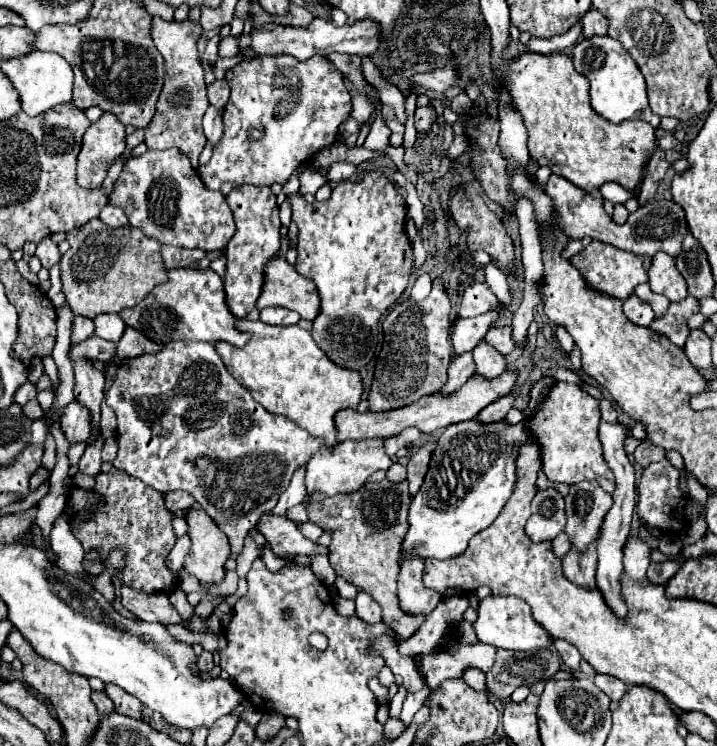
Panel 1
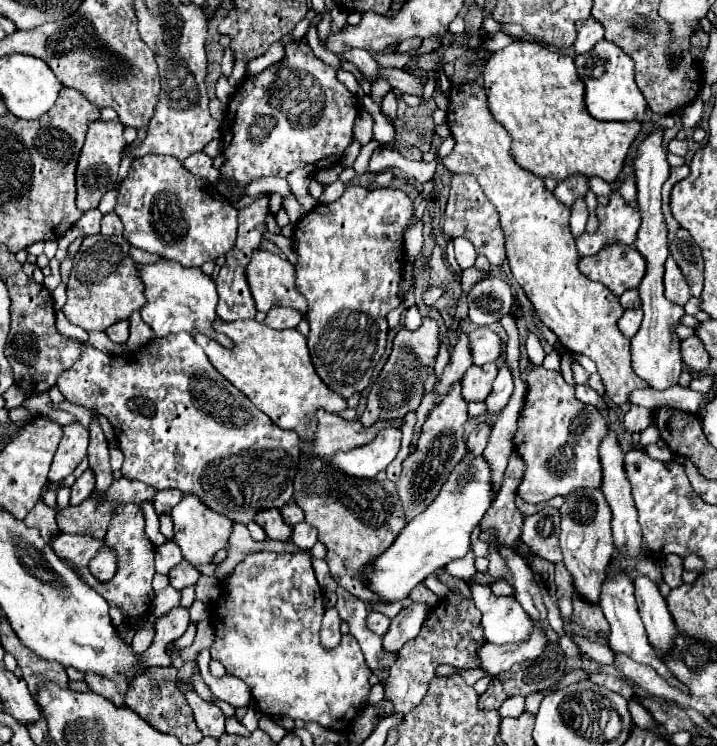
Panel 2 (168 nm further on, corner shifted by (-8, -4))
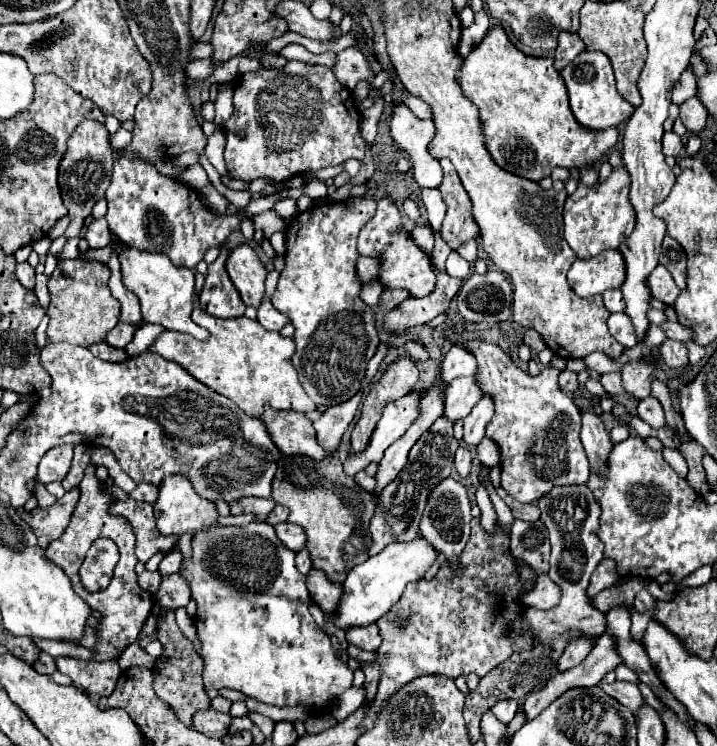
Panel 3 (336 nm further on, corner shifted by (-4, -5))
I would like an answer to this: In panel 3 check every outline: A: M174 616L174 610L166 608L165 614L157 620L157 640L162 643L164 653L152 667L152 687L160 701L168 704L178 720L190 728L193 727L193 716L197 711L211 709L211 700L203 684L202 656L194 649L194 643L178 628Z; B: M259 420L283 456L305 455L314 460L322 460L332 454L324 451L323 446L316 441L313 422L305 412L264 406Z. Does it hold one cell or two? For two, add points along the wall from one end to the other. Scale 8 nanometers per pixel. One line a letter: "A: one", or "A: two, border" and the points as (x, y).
A: one
B: one

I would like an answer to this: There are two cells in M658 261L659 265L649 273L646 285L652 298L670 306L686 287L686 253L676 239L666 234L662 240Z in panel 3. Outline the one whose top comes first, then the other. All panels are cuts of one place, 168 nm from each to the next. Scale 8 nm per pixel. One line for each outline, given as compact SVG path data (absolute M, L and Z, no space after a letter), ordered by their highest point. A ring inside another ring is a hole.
M667 234L662 240L660 256L658 258L659 265L663 265L668 269L672 278L679 289L684 290L687 278L687 260L686 253L680 243L676 239L672 239Z
M658 265L649 273L646 279L646 285L650 291L652 298L666 303L666 306L674 304L674 300L678 298L681 289L676 286L674 278L669 274L668 269L663 265Z

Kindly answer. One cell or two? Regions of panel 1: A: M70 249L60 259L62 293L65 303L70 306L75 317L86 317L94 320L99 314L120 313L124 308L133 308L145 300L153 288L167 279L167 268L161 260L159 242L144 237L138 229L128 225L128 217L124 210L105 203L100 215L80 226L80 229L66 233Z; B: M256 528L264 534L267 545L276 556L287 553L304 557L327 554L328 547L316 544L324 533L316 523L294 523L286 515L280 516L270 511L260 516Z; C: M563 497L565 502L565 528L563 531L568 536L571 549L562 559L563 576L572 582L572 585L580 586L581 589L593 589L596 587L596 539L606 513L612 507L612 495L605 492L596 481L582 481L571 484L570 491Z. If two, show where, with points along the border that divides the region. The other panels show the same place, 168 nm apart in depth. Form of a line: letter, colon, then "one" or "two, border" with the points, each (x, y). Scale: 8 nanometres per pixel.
A: two, border (96, 217), (111, 227), (127, 225)
B: two, border (296, 523), (297, 529), (315, 543)
C: two, border (595, 540), (587, 546), (586, 551), (582, 554), (571, 551)

